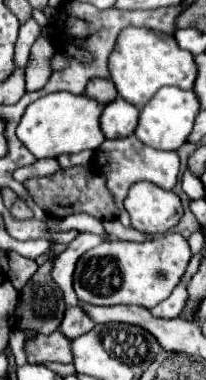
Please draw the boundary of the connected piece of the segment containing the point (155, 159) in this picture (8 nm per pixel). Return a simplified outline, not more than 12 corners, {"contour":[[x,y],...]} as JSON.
{"contour":[[134,134],[104,140],[94,168],[124,210],[128,188],[154,182],[172,190],[180,174],[176,150],[156,150]]}

